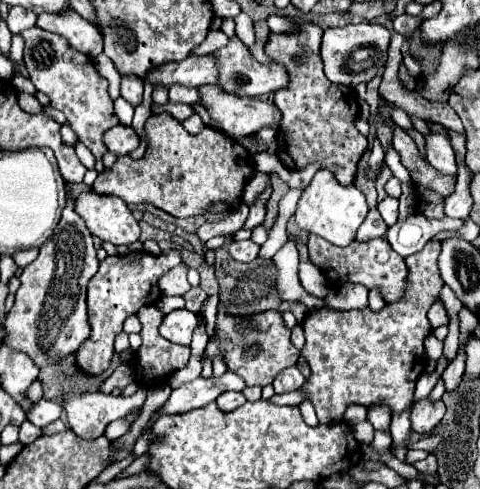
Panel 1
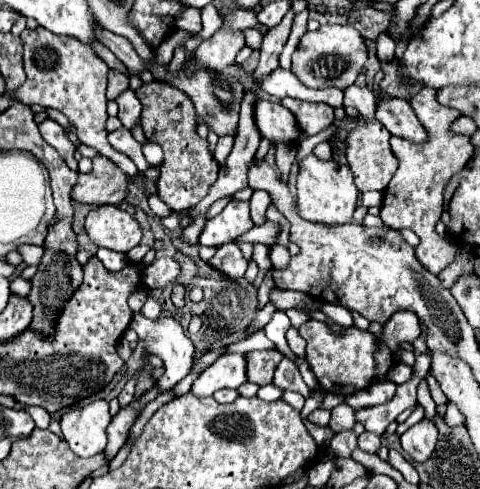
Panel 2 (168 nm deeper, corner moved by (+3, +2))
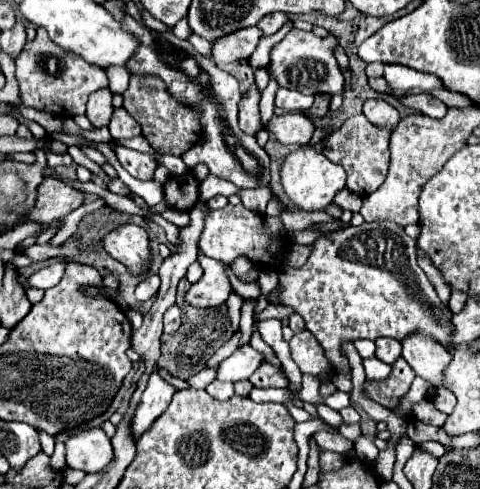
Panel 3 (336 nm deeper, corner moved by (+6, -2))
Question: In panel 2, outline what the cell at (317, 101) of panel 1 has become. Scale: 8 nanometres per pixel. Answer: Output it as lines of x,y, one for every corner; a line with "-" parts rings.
282,99
282,105
286,105
294,113
294,117
298,119
298,125
302,129
302,137
316,135
324,129
324,121
326,121
326,125
330,125
330,121
334,121
334,109
324,103

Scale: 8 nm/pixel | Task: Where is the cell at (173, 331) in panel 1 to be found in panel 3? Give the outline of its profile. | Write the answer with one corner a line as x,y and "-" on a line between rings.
159,373
151,375
147,389
141,397
141,403
131,419
131,433
135,439
139,439
141,433
145,433
145,429
151,427
151,423
169,407
169,401
175,391
177,387
165,381

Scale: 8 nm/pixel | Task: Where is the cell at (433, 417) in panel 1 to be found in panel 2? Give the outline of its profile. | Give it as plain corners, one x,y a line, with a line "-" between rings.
426,419
412,425
400,437
402,449
410,455
412,461
418,461
418,463
424,463
426,459
432,457
436,441
438,441
438,429
432,421
426,421

